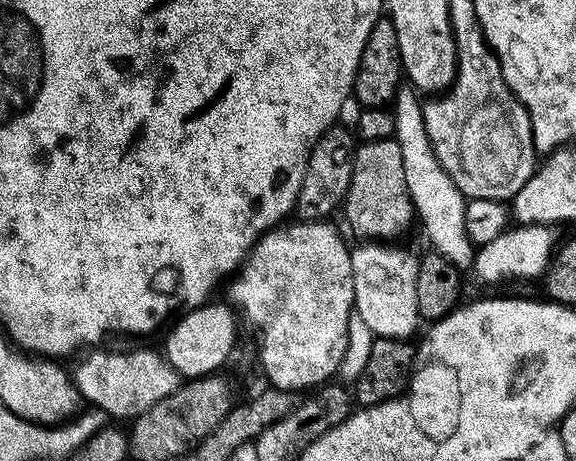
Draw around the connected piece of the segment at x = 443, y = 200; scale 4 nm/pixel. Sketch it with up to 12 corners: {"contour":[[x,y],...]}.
{"contour":[[410,86],[393,100],[405,183],[429,244],[474,264],[466,196],[441,169]]}

